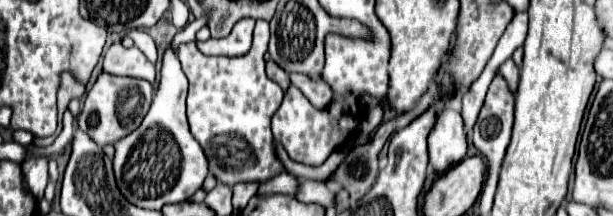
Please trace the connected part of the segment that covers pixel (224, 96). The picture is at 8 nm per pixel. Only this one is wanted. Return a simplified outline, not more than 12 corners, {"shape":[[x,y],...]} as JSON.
{"shape":[[268,21],[244,57],[176,49],[190,131],[228,187],[284,171],[264,71]]}

